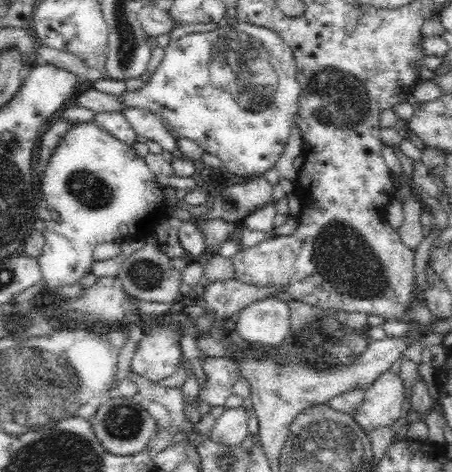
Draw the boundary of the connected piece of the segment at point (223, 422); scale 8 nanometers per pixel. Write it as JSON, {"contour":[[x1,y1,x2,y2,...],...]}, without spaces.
{"contour":[[243,406,225,407,223,410,223,414,217,419,209,439,223,445,241,444,249,434,249,430,247,430,249,413]]}

